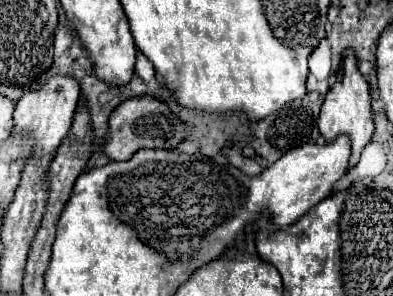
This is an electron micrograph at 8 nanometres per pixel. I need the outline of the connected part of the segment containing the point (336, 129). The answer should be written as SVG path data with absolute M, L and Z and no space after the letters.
M345 50L343 56L343 68L339 80L333 84L333 88L327 92L325 102L321 106L319 114L319 132L325 142L333 142L337 136L349 136L351 140L351 158L349 158L349 170L359 162L361 150L371 142L373 136L373 118L371 118L371 96L369 96L369 84L361 76L357 68L357 60L351 50Z

